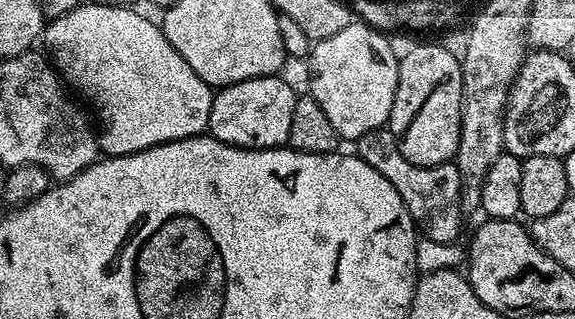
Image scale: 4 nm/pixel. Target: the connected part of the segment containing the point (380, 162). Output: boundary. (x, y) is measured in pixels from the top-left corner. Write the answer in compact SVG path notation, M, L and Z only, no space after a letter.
M387 127L367 131L367 135L356 141L355 153L363 159L363 163L375 167L375 171L379 171L379 175L383 175L383 179L395 187L395 191L399 191L399 199L403 199L414 226L424 240L426 237L437 245L449 245L460 235L463 184L456 164L416 165L403 159L393 132Z

